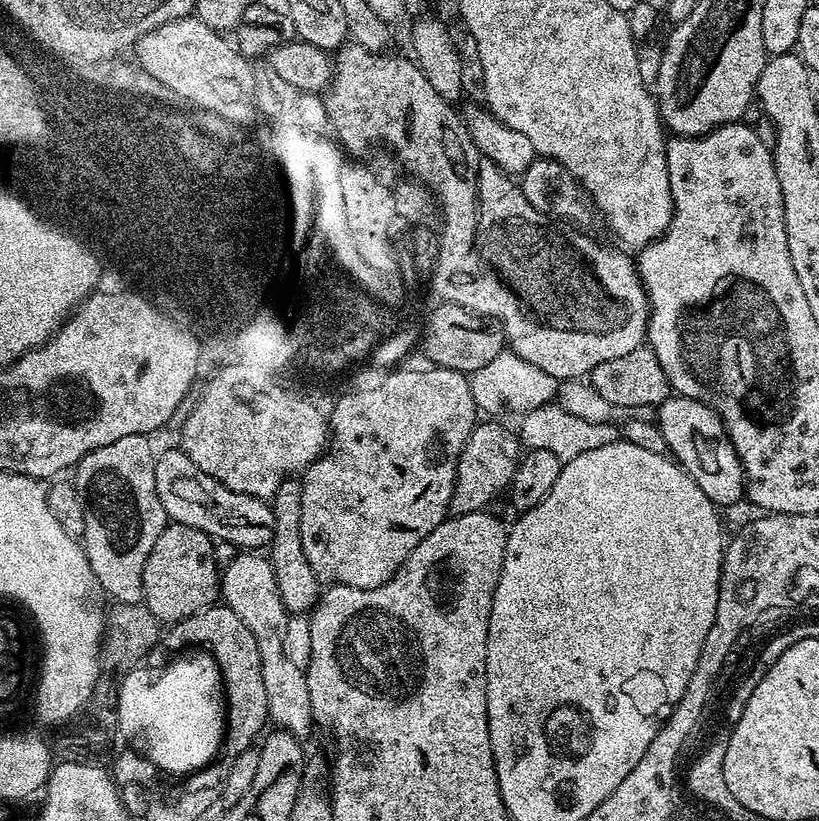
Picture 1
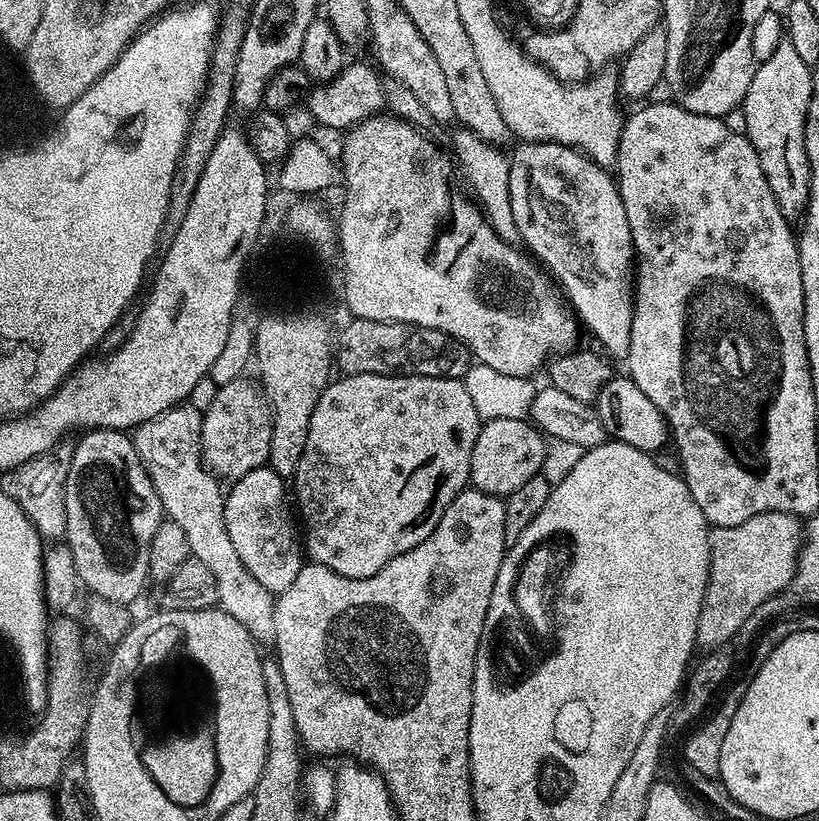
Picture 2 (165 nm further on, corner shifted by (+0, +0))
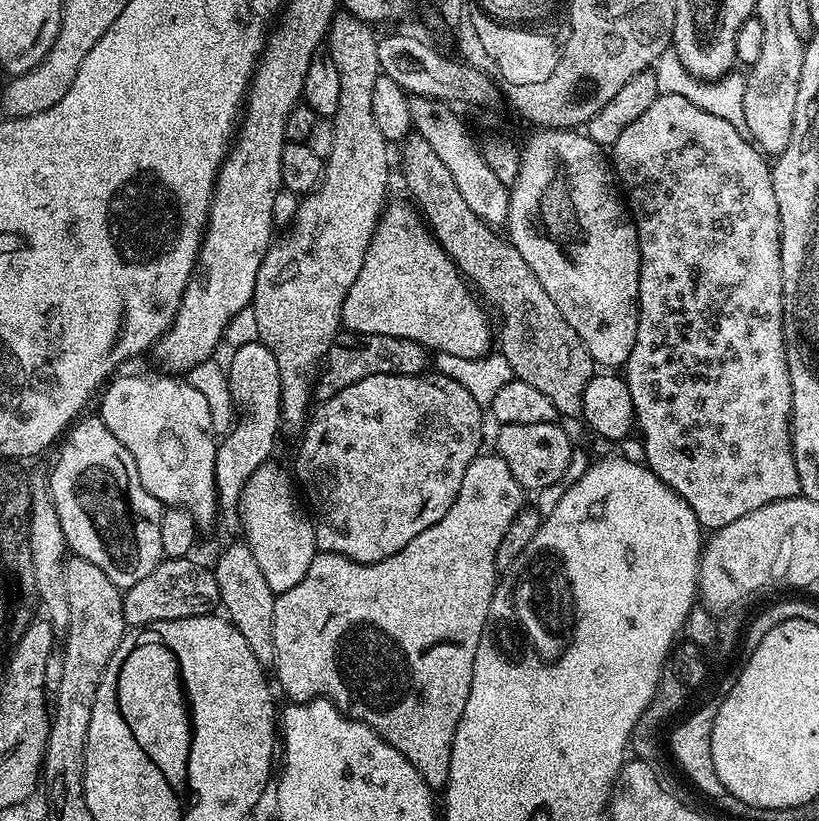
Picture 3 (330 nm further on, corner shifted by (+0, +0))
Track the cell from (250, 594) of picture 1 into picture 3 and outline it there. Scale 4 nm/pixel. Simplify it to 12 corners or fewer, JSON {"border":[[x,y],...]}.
{"border":[[122,376],[99,419],[142,486],[218,520],[206,399],[174,376]]}

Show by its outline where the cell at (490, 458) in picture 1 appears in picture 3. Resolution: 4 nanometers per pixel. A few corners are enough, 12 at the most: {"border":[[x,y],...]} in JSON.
{"border":[[556,422],[499,425],[495,455],[521,488],[566,474],[574,443]]}

